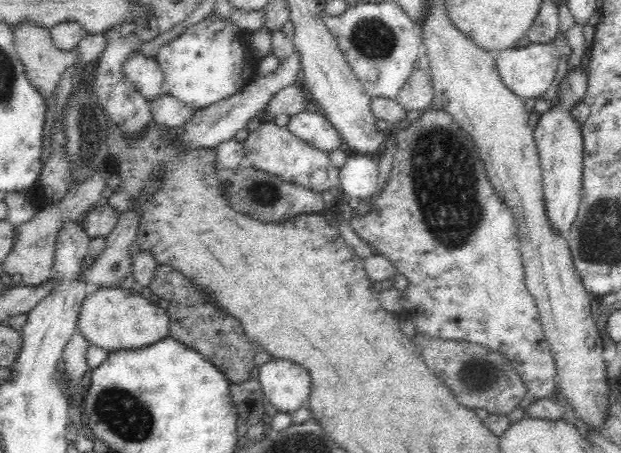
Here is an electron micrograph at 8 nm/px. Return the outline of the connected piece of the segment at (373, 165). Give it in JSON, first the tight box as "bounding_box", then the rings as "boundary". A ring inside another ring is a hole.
{"bounding_box":[339,153,380,200],"boundary":[[[359,153],[347,157],[340,167],[339,190],[351,197],[365,200],[376,196],[380,191],[379,166],[376,156]]]}

